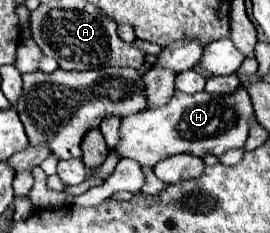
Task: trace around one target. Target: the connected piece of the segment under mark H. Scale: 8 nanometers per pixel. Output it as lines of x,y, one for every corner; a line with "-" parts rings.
240,84
240,88
226,96
210,96
208,92
186,94
174,92
168,104
162,108
146,108
136,112
134,116
122,118
122,140
116,152
122,158
132,158
140,162
140,166
154,168
156,162
174,156
174,154
214,154
220,156
230,148
242,148
248,134
250,124
254,120
254,106
248,94
248,84

